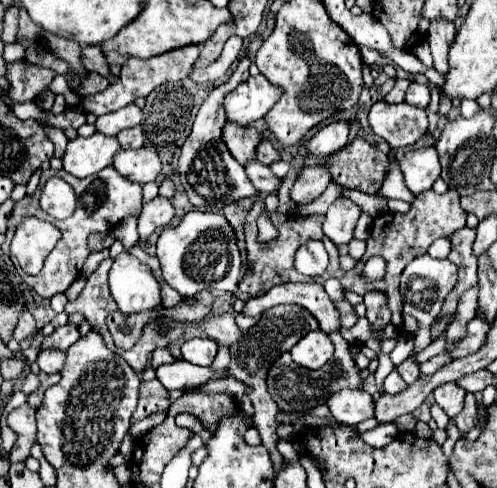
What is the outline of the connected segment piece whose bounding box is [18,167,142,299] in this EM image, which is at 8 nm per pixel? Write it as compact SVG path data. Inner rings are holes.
M106 167L100 173L96 173L92 177L84 177L84 179L68 177L68 173L64 173L62 169L60 171L48 169L48 171L42 173L42 179L46 181L52 175L62 177L64 181L68 181L74 187L76 211L66 221L52 221L52 225L56 225L62 231L62 239L58 241L54 251L48 255L48 267L44 267L34 277L30 277L22 269L18 269L18 273L28 283L28 287L32 291L36 291L40 297L46 297L46 299L50 299L54 293L66 291L72 285L72 281L80 275L82 265L88 257L88 247L86 247L88 233L112 231L128 213L140 213L140 207L142 207L142 203L140 203L142 185L138 185L134 181L128 181L126 177L120 177L120 173L116 173L116 169L112 169L112 167Z

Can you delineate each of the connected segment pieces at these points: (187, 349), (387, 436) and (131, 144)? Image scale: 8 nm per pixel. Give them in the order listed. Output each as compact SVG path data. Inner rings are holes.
M208 337L190 339L182 345L184 359L194 365L210 365L216 359L216 353L218 353L218 345Z
M382 423L376 429L368 431L368 433L360 433L362 441L372 445L372 447L386 447L388 443L392 443L398 437L398 427L396 423Z
M136 125L132 129L124 129L116 135L116 139L120 141L120 149L140 149L144 143L144 135L142 135L142 127Z

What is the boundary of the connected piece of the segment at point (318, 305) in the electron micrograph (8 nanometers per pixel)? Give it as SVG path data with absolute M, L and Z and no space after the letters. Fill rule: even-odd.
M284 283L278 287L272 287L264 297L254 297L244 303L242 315L250 315L258 319L264 309L282 305L282 303L294 303L304 309L308 309L320 323L320 329L324 333L338 333L340 331L340 313L328 293L324 291L322 285L318 283L308 283L308 285L294 285L294 283Z

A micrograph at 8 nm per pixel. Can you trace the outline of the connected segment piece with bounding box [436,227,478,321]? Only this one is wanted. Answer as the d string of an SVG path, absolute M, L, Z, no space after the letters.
M468 227L458 229L450 237L450 245L452 247L450 247L448 259L458 265L458 283L454 285L452 293L448 293L448 297L444 299L442 311L438 313L436 321L442 319L442 317L446 317L446 315L450 315L456 309L458 299L462 297L462 293L468 291L468 289L472 289L472 287L476 287L476 283L478 283L478 277L476 277L476 257L472 253L474 237L476 237L476 231L468 229Z

